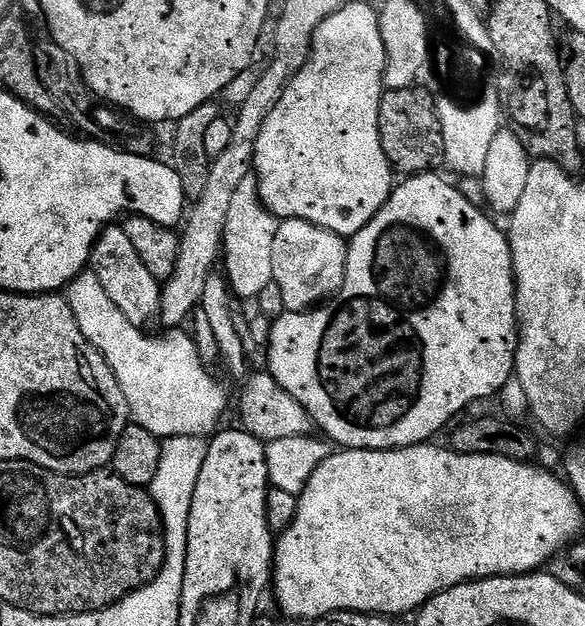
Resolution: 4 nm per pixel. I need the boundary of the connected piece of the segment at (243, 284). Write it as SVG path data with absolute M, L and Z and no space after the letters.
M253 174L240 181L232 201L228 205L228 221L224 225L222 255L224 256L224 274L231 292L242 299L257 300L264 285L274 282L272 277L272 244L276 241L276 229L280 220L262 204L258 195L258 181Z

